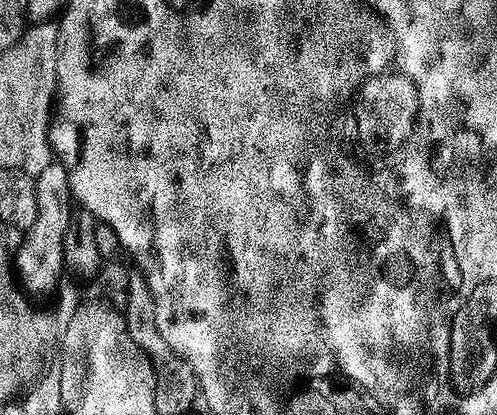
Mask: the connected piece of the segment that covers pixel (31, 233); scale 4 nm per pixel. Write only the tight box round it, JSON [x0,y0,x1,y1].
[16,159,72,294]

